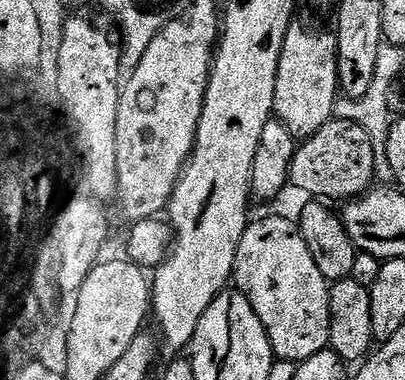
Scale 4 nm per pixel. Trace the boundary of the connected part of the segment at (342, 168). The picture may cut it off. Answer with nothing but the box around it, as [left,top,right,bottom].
[288,119,376,203]

